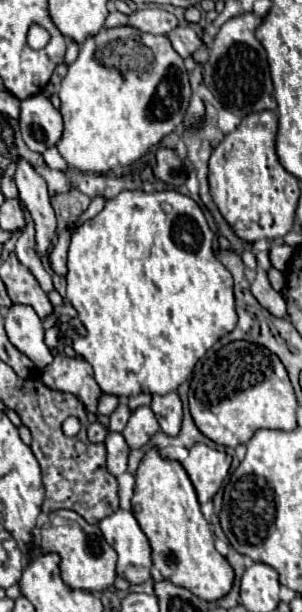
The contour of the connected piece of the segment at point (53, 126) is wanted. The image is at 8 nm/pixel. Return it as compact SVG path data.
M33 94L21 100L19 132L29 150L43 154L61 138L61 112L53 108L45 94Z

